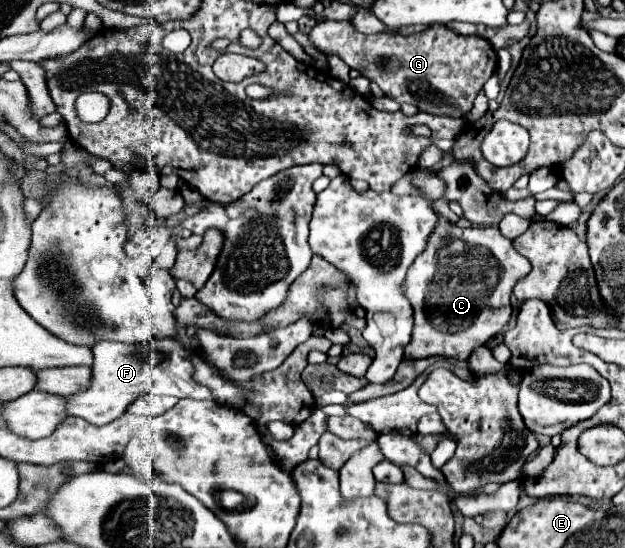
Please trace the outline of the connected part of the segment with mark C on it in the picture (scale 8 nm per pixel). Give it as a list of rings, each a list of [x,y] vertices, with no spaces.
[[[437,214],[437,226],[427,240],[427,248],[415,258],[405,278],[405,294],[415,310],[415,326],[411,342],[405,346],[405,358],[449,356],[465,362],[473,348],[483,346],[497,332],[505,330],[511,318],[511,290],[517,280],[529,274],[529,270],[529,260],[521,256],[511,240],[501,236],[499,230],[457,228],[451,220]]]

